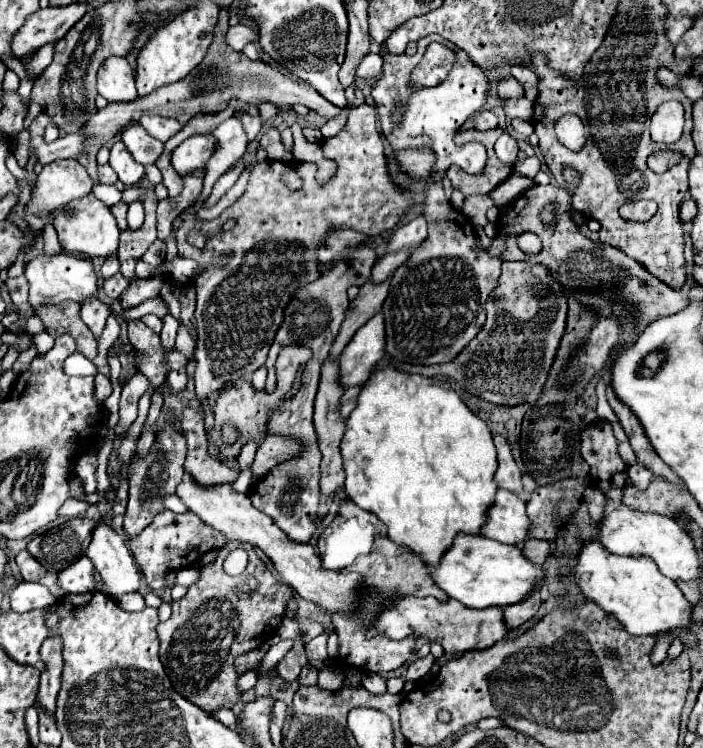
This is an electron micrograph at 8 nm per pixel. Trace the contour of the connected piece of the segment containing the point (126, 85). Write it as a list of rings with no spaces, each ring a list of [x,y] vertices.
[[[109,58],[97,74],[97,90],[107,102],[131,102],[137,98],[133,68],[125,58]]]

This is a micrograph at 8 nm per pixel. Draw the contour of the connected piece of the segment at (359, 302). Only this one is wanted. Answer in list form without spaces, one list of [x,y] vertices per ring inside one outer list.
[[[389,280],[383,282],[383,284],[371,284],[371,282],[365,282],[361,288],[359,288],[359,296],[351,302],[349,310],[347,310],[347,316],[339,328],[339,334],[335,338],[335,344],[331,346],[331,360],[337,360],[343,352],[343,348],[347,346],[347,342],[355,336],[355,332],[371,318],[375,316],[377,312],[381,312],[381,304],[383,300],[387,298],[387,292],[389,292]]]

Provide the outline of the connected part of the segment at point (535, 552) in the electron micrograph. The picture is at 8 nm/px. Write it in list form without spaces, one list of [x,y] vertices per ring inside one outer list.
[[[529,538],[527,544],[523,544],[523,554],[525,554],[531,562],[535,562],[537,566],[543,566],[545,560],[549,558],[549,554],[551,554],[551,542]]]

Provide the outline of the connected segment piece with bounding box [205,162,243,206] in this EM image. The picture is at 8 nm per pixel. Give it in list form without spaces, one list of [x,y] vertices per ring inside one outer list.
[[[239,162],[239,166],[231,168],[231,170],[227,170],[227,172],[217,180],[217,184],[213,186],[213,192],[211,192],[211,196],[207,198],[205,206],[213,206],[213,204],[215,204],[215,202],[237,182],[237,178],[239,178],[241,172],[243,172],[243,162]]]

